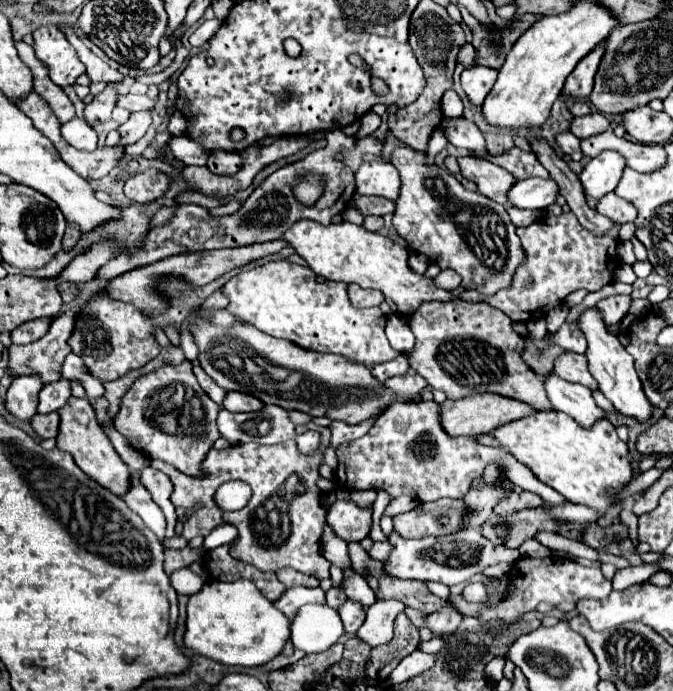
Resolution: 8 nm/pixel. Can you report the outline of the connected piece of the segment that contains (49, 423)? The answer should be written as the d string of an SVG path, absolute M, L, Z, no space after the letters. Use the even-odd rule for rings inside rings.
M48 413L48 415L36 415L32 417L32 429L38 433L40 439L50 439L58 435L58 425L60 425L60 417L56 413Z

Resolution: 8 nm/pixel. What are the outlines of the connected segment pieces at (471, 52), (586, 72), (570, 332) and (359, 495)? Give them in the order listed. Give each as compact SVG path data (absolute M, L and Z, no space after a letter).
M464 43L464 45L460 47L460 53L458 53L456 61L458 61L464 69L472 69L472 67L476 65L476 57L478 57L478 53L476 53L474 45L472 45L472 43Z
M600 41L600 45L596 45L596 49L592 49L592 53L588 53L588 57L584 57L584 61L580 61L580 65L576 65L576 69L572 71L572 77L568 77L568 81L564 85L566 95L574 95L574 97L590 95L590 91L594 87L596 69L604 55L604 47L606 47L606 41Z
M576 321L572 325L564 323L556 333L548 333L544 339L548 343L560 345L562 349L572 349L576 353L584 353L586 349L586 341L584 337L580 337L580 329L576 329Z
M350 491L350 499L362 509L372 509L376 501L376 491Z

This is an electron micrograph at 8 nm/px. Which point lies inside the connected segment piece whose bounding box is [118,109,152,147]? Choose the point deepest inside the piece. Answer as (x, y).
(137, 125)

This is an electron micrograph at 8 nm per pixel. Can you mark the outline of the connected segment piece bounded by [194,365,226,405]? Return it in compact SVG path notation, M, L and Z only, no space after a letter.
M194 365L194 375L196 375L200 387L208 393L208 397L210 397L214 403L222 405L222 401L224 401L224 397L226 397L226 391L224 391L220 385L216 385L216 383L204 373L204 369L202 369L200 365Z

